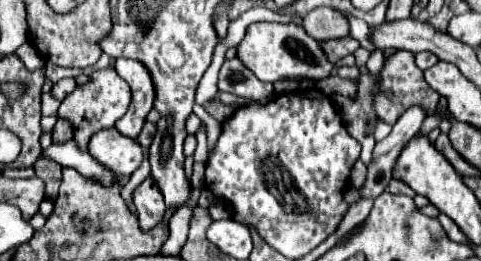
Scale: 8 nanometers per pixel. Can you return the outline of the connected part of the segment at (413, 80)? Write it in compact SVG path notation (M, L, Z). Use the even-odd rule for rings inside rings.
M397 50L395 54L389 56L389 60L385 62L385 70L381 72L381 92L375 98L375 112L379 120L393 126L393 122L397 122L397 118L405 110L409 110L409 106L425 106L427 116L439 114L441 120L453 122L453 114L449 114L447 110L439 110L439 94L431 90L429 84L425 82L423 70L419 70L415 64L415 54L407 50Z

